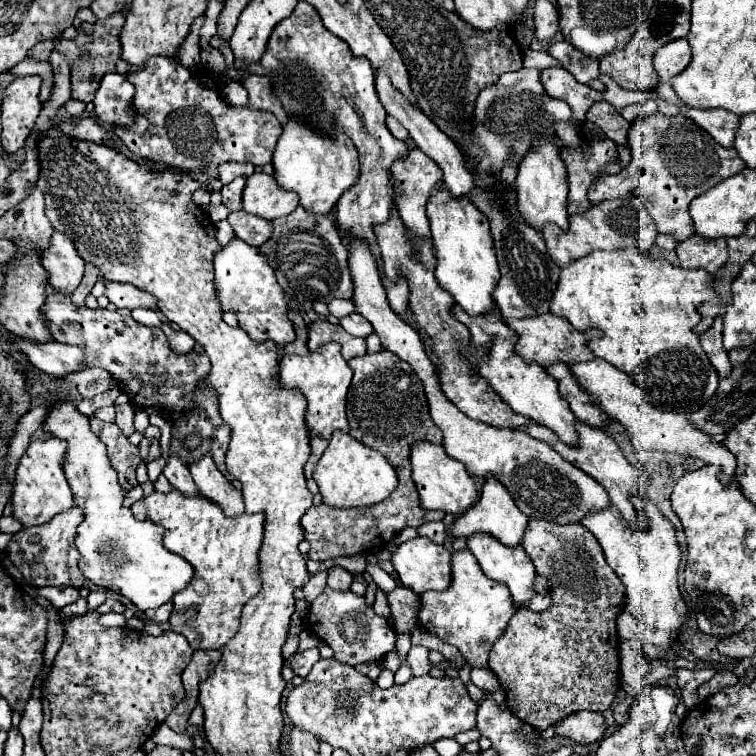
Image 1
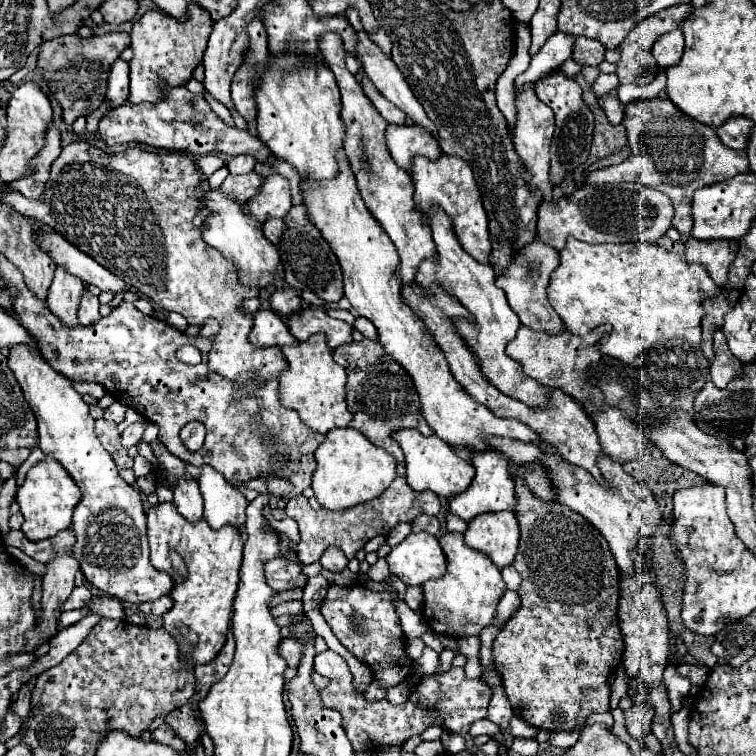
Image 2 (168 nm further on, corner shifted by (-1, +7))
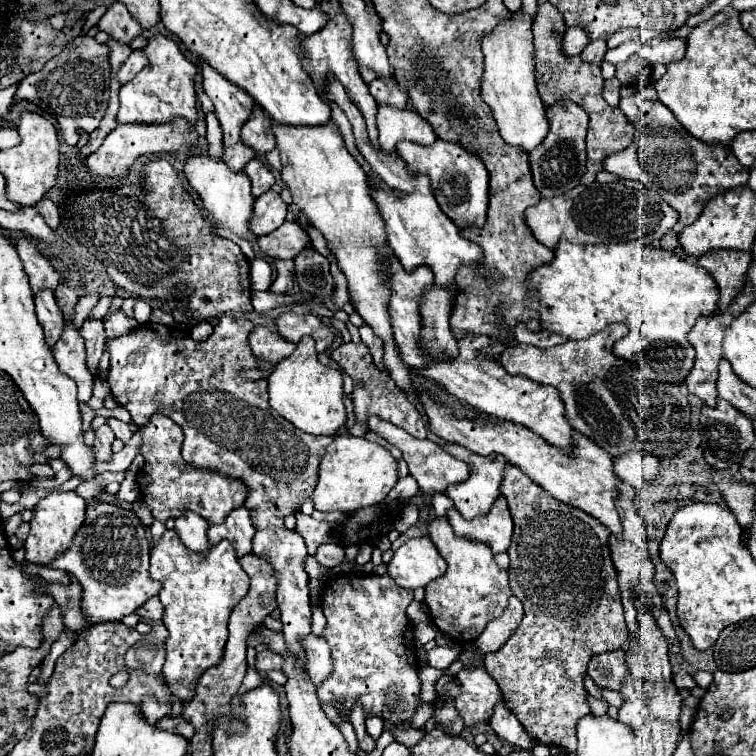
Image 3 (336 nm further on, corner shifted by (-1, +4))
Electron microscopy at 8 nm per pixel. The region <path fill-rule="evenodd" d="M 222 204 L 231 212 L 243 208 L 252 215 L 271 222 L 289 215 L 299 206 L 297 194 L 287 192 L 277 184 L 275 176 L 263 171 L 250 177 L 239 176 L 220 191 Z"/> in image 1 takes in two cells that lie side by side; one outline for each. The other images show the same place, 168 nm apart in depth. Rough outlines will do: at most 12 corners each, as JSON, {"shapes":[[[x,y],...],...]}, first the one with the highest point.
{"shapes":[[[263,171],[246,177],[242,208],[271,222],[299,206]],[[245,176],[233,179],[220,191],[231,212],[242,208]]]}

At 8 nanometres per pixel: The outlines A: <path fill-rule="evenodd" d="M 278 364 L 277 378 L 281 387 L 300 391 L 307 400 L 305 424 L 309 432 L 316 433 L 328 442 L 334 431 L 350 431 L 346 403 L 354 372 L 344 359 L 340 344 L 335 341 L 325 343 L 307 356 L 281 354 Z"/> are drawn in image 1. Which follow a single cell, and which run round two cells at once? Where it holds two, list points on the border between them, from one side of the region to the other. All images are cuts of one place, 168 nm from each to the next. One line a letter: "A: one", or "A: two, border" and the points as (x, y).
A: one

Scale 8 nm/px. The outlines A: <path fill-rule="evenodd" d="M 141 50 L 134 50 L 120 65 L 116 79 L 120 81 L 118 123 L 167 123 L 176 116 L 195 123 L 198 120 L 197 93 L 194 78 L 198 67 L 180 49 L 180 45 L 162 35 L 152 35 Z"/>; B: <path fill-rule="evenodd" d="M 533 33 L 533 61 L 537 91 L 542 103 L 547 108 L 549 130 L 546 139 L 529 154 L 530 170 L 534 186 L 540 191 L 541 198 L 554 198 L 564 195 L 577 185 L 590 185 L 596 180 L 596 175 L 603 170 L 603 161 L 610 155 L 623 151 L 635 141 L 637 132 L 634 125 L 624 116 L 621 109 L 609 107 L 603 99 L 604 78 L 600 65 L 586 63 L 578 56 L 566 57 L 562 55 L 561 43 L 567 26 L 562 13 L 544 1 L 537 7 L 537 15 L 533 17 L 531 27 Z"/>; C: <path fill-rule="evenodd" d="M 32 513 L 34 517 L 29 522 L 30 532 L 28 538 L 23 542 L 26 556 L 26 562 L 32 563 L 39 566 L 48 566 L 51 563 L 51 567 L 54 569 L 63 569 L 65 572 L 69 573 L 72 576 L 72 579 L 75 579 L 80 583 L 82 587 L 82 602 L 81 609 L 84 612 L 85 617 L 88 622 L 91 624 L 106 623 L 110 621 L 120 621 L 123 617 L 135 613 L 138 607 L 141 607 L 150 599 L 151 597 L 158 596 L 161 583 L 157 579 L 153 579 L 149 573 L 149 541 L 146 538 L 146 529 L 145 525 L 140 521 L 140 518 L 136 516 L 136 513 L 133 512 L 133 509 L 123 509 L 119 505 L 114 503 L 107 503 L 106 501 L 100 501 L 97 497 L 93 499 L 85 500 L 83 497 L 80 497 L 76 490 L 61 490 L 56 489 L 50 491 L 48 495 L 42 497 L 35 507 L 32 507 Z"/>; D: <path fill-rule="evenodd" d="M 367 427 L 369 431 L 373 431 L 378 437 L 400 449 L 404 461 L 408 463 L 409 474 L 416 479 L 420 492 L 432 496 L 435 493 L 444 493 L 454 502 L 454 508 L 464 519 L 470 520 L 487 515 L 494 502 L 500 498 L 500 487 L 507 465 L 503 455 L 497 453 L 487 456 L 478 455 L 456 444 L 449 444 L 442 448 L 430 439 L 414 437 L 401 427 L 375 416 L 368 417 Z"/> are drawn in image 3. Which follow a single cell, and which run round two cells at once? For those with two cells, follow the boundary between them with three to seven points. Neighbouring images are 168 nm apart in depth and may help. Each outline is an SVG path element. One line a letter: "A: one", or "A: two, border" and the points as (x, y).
A: two, border (141, 49), (147, 62), (122, 86)
B: two, border (546, 107), (567, 98), (589, 116), (584, 139), (586, 170), (579, 183)
C: two, border (87, 500), (83, 521), (74, 534), (71, 543), (51, 563)
D: two, border (442, 448), (460, 459), (467, 466), (469, 473), (462, 482), (450, 485), (444, 493)

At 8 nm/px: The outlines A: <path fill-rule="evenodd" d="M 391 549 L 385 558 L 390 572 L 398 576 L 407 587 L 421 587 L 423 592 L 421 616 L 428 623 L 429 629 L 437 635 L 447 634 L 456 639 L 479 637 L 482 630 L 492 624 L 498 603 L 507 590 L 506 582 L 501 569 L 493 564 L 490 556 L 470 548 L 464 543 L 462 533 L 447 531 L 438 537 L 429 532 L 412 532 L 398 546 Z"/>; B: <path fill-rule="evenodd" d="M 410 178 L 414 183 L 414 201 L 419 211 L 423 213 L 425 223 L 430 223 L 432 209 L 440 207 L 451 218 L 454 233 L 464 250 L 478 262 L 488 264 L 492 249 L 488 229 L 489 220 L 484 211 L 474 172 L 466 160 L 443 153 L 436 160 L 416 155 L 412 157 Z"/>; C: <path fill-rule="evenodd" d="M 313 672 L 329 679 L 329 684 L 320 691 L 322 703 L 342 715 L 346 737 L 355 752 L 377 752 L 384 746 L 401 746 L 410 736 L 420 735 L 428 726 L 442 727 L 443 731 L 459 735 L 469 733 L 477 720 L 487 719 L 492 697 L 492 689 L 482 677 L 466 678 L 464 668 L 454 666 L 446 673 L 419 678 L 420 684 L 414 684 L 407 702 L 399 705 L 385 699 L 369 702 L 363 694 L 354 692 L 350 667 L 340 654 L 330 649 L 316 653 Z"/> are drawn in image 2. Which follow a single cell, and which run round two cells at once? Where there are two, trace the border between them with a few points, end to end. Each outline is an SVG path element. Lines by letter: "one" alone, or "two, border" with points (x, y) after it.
A: two, border (438, 537), (437, 541), (445, 557), (445, 572), (439, 577), (427, 579), (420, 586)
B: one
C: one

